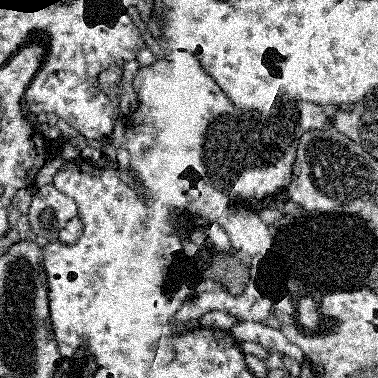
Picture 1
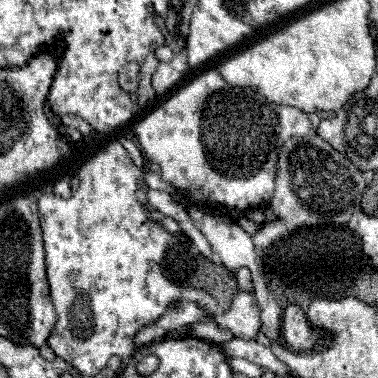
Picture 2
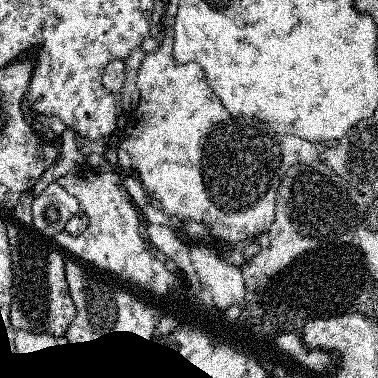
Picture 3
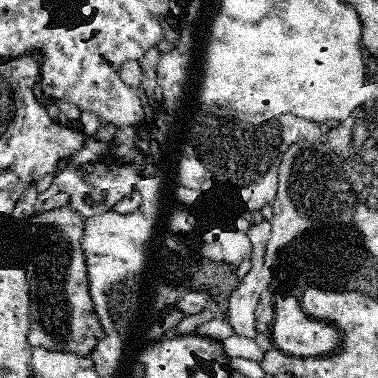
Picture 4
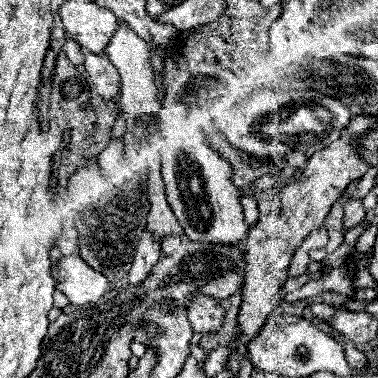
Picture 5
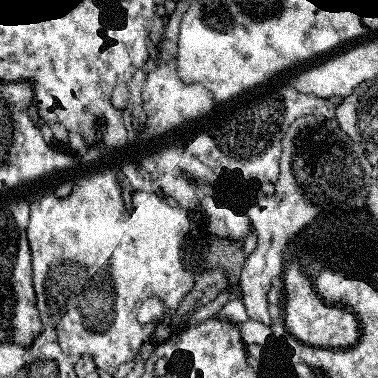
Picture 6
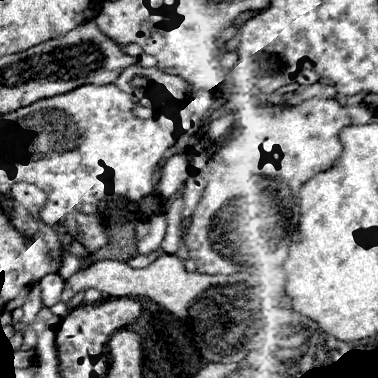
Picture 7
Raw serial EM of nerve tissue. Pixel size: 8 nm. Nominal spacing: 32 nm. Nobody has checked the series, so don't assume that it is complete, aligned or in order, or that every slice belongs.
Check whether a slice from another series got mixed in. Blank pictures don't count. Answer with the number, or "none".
5

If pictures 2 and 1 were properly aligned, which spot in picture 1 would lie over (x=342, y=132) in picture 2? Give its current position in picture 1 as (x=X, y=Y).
(x=359, y=124)

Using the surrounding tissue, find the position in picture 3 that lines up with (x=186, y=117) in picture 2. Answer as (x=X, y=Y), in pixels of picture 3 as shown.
(x=188, y=149)

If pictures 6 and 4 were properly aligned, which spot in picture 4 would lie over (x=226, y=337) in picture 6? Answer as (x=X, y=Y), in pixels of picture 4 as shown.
(x=209, y=352)

